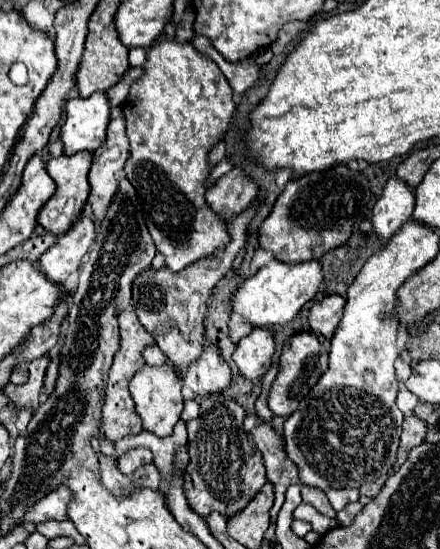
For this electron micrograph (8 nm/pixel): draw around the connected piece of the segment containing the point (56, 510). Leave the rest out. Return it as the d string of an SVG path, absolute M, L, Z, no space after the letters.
M66 485L50 491L50 495L46 495L46 499L40 499L28 513L26 513L26 523L32 521L32 523L42 523L42 521L48 521L48 519L66 519L66 509L68 509L68 503L72 501L72 495L68 491Z

